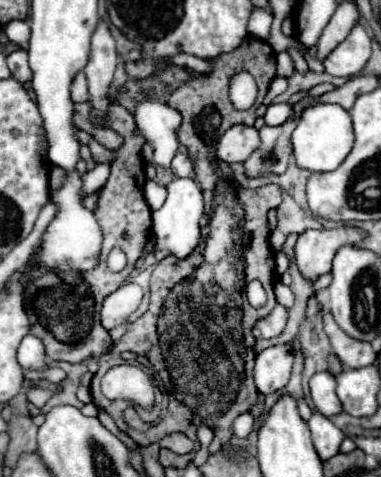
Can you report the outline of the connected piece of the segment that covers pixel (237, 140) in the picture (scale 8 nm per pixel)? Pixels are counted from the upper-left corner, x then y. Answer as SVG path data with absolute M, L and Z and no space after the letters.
M234 125L234 129L228 129L220 141L214 147L214 155L226 163L234 161L246 161L246 157L258 149L260 137L254 127L248 125Z

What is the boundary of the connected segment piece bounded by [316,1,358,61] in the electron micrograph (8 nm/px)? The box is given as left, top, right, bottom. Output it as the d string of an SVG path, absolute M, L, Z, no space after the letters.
M346 1L342 5L338 5L336 13L332 15L330 23L324 27L318 43L316 43L316 59L324 61L352 31L352 27L356 25L358 19L358 7L354 1Z

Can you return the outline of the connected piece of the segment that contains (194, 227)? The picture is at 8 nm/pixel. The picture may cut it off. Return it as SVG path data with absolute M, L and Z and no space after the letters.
M176 179L168 187L166 205L152 213L152 231L158 237L156 249L174 255L176 259L186 259L200 243L200 217L204 215L204 201L202 191L196 181L192 179Z

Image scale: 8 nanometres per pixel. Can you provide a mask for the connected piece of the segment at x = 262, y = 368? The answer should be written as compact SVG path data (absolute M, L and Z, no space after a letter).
M272 345L256 357L254 381L262 395L272 395L286 387L294 363L292 345Z

